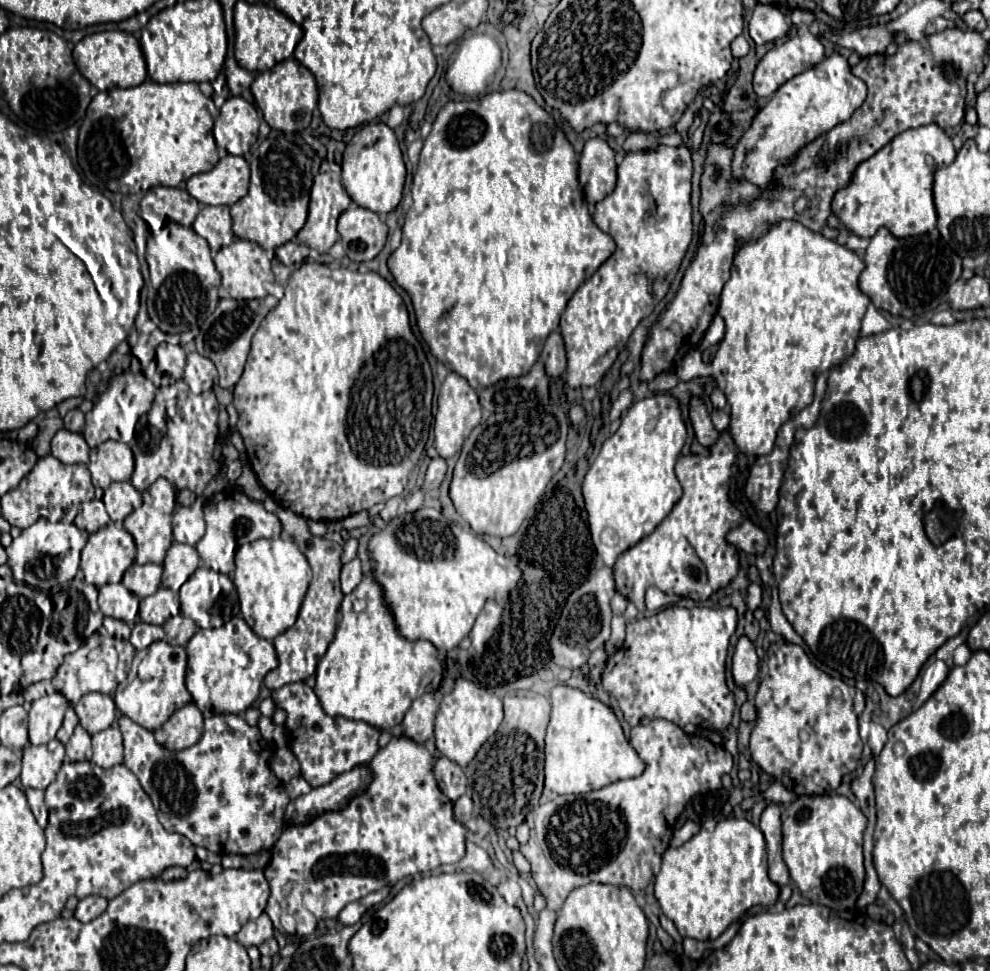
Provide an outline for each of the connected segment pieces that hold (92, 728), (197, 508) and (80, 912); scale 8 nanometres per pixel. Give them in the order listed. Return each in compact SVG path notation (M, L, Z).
M90 692L82 696L80 702L74 706L74 710L78 714L82 728L88 734L96 734L104 728L110 728L110 724L116 718L114 700L108 694L100 694L100 692Z
M200 496L192 506L178 506L174 510L172 528L176 542L194 546L204 536L204 502L206 498Z
M86 896L86 898L82 898L78 902L78 908L76 908L74 916L80 922L90 922L96 916L100 916L106 906L108 906L108 900L106 898L102 898L102 896Z

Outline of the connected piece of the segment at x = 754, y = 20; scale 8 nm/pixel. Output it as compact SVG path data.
M758 4L748 22L748 32L756 44L766 44L782 38L788 32L784 14L772 4Z

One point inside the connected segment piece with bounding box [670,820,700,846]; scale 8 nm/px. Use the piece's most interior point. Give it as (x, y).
(688, 829)

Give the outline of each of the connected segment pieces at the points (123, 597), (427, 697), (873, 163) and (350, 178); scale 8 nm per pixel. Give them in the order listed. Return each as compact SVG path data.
M106 584L98 590L98 606L100 606L100 612L104 616L110 616L110 618L118 618L118 620L124 620L128 624L132 624L138 616L140 599L132 594L130 590L124 588L124 584Z
M438 690L418 696L402 720L404 736L412 738L418 744L424 744L434 734L434 716L440 702L442 694Z
M936 124L906 130L856 166L848 186L832 198L832 212L852 234L862 238L872 238L880 226L888 228L896 238L930 232L936 228L932 176L940 166L952 164L954 158L956 150L950 136Z
M384 122L364 124L352 136L352 140L344 150L342 186L348 192L348 196L366 210L372 210L376 214L388 214L398 206L402 198L404 178L406 178L406 166L394 130L388 128Z

